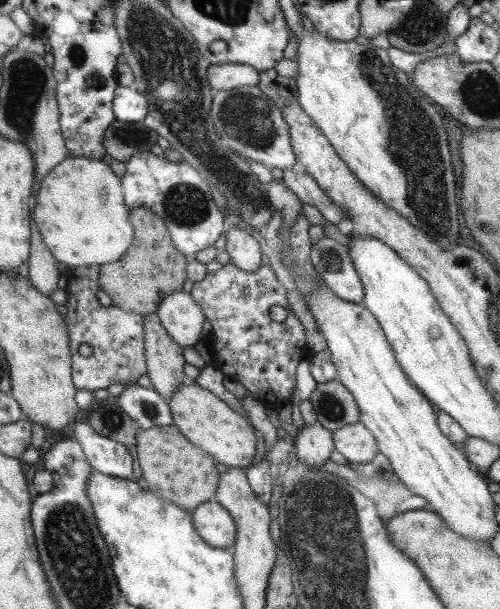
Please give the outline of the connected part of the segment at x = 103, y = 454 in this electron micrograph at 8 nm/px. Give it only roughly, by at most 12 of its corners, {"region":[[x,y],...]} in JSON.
{"region":[[75,422],[73,437],[94,470],[132,479],[125,445]]}

